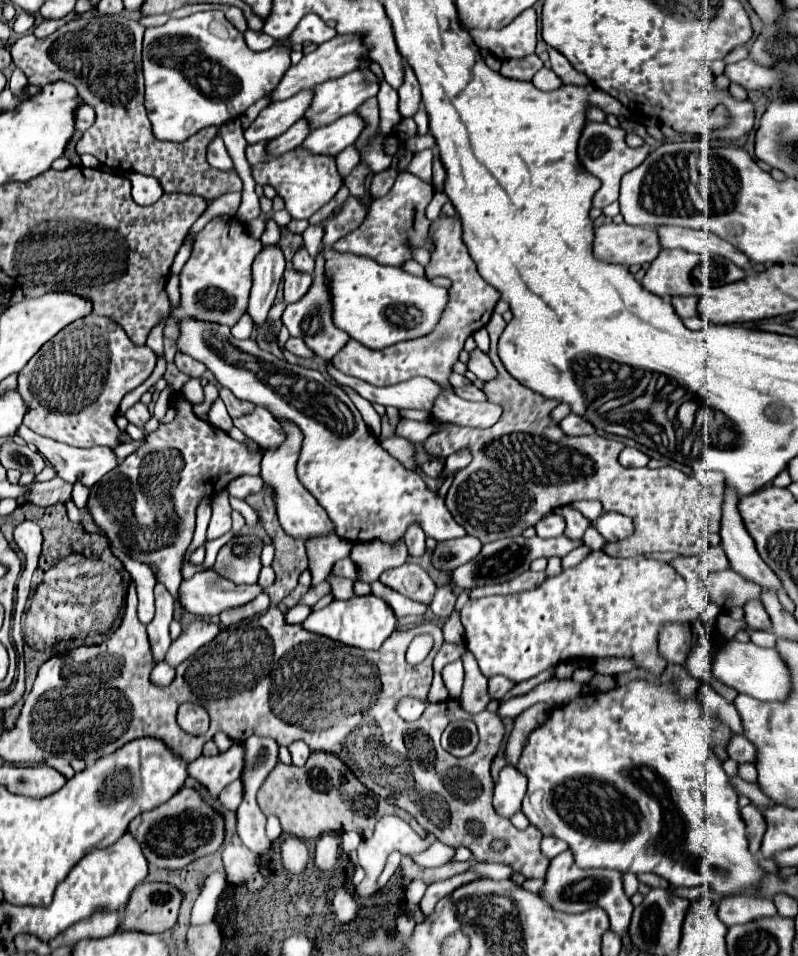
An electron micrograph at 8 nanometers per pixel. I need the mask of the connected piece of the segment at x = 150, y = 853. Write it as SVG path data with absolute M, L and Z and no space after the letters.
M181 788L165 804L143 812L129 824L129 832L139 840L143 854L153 868L179 870L191 864L195 858L217 852L225 840L225 818L195 788Z

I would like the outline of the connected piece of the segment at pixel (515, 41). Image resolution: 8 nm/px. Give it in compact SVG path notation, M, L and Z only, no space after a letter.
M529 8L501 30L471 30L469 34L479 48L485 48L499 60L523 58L535 52L537 12L535 8Z

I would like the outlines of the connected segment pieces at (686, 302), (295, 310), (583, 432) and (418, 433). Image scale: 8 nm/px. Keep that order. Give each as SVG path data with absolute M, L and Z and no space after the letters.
M673 296L673 298L669 298L669 302L673 304L675 312L681 318L689 318L689 316L697 314L697 302L699 302L697 296Z
M319 272L317 274L317 296L307 294L303 300L295 302L295 304L287 304L281 320L287 326L291 336L301 336L309 348L313 348L313 352L325 360L331 360L347 342L349 336L345 332L341 332L339 328L333 326L331 320L331 302L329 302L329 290L327 290L327 280L323 278L325 274Z
M569 414L565 420L561 420L559 426L567 436L587 436L587 434L595 432L591 422L583 420L581 416L573 416L573 414Z
M403 419L398 423L395 432L413 443L421 443L436 431L437 425L437 423Z

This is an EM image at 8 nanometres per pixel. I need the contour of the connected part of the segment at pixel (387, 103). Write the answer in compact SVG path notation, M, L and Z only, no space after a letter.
M371 62L369 66L373 72L377 72L377 76L381 76L381 90L377 94L377 102L379 102L379 136L385 136L391 132L391 126L399 124L399 112L397 112L397 92L393 88L389 88L389 84L385 84L381 68L377 62Z

